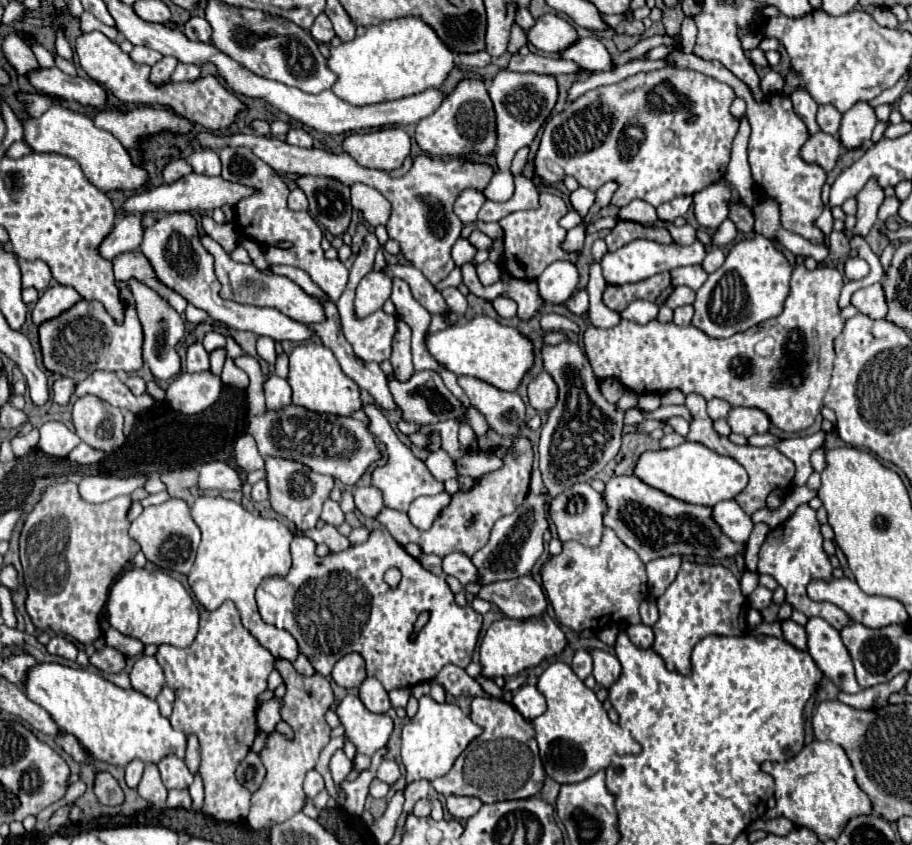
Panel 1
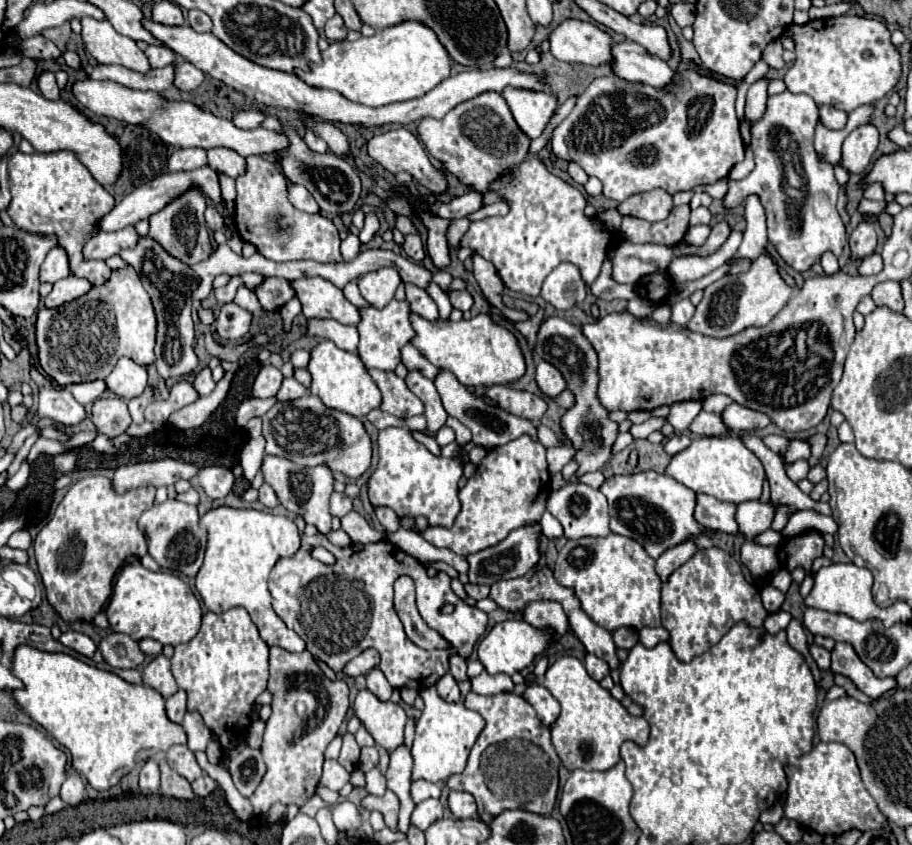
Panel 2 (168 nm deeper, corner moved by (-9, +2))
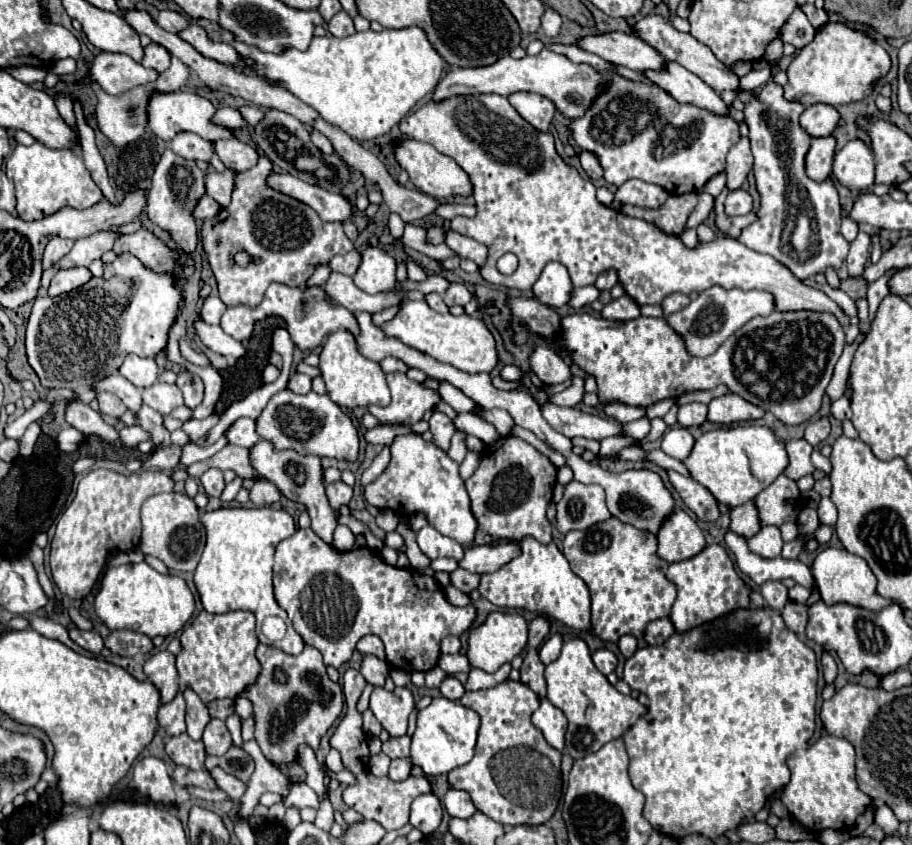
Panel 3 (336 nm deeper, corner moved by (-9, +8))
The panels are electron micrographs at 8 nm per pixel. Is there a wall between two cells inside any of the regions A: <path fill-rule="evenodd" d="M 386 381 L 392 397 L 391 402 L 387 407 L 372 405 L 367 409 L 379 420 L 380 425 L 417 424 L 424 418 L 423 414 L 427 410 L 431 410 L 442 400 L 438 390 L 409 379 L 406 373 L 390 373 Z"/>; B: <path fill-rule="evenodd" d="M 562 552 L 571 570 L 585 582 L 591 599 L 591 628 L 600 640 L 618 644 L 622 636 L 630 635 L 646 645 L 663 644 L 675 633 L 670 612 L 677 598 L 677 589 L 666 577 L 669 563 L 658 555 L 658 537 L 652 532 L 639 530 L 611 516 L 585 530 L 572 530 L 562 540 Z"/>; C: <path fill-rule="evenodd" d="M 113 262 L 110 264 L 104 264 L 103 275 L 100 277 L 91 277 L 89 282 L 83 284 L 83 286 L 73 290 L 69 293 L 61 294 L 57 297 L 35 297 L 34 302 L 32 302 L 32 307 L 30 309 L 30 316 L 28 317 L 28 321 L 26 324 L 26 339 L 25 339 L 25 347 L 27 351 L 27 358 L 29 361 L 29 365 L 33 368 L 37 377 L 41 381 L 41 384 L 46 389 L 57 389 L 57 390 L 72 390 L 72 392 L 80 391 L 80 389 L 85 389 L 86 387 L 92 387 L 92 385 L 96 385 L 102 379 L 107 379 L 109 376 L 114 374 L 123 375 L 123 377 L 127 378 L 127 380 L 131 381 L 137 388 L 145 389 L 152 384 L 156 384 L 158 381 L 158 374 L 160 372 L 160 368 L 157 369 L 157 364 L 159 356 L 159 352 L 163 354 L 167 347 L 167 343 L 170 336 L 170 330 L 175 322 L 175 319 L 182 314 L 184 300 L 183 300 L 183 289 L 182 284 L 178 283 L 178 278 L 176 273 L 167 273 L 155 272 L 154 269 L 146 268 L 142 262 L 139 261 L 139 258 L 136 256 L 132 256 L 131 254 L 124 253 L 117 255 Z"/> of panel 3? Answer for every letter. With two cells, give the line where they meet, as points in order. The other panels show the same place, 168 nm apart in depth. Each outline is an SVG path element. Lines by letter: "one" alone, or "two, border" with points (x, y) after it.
A: one
B: two, border (669, 617), (664, 616), (653, 619), (645, 627), (643, 640)
C: two, border (156, 359), (152, 356), (128, 354), (117, 373)

